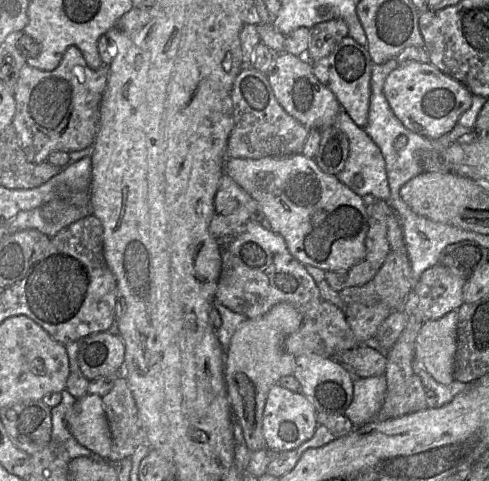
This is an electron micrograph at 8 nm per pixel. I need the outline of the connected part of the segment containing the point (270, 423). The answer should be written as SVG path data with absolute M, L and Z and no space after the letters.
M279 384L273 385L267 395L262 422L262 433L268 449L284 452L297 448L311 439L318 422L317 411L301 392L292 392Z

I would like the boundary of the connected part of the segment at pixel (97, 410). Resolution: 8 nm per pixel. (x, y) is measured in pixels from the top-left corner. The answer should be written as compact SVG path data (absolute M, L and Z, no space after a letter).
M88 394L77 399L67 413L67 425L79 444L109 458L112 439L101 396Z

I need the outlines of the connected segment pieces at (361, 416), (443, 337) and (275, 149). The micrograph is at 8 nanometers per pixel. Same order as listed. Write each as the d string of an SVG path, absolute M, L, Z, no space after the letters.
M384 374L371 377L356 377L353 381L353 398L344 414L354 428L376 420L386 396L386 377Z
M452 310L436 320L424 321L415 341L414 360L438 383L448 385L454 378L457 349L458 312Z
M244 66L233 82L231 101L234 125L227 141L226 158L260 159L302 152L310 130L278 103L266 73Z

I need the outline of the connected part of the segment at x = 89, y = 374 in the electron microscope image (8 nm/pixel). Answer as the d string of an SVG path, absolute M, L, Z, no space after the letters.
M102 331L85 338L78 353L79 369L88 380L120 373L125 346L118 334Z

